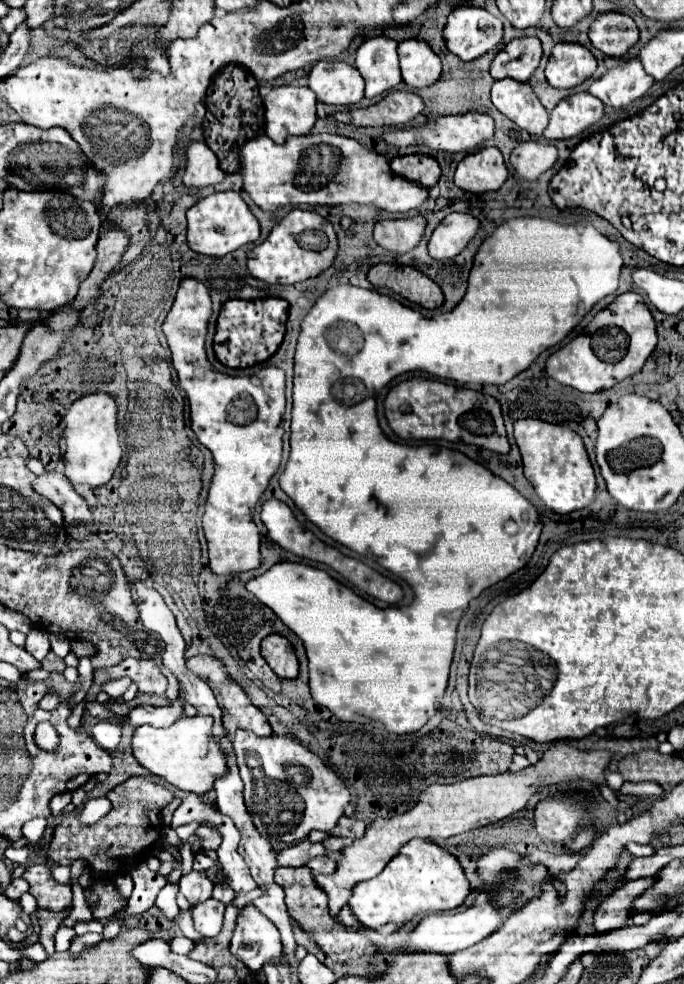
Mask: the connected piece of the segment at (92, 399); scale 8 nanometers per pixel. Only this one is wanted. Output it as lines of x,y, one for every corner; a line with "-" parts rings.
89,394
75,400
65,414
65,450
59,456
69,482
87,484
89,488
107,484
121,462
121,454
115,400
107,394

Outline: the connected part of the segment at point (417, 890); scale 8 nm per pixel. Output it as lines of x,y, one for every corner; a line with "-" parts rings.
415,838
399,850
379,876
353,888
349,906
365,928
385,935
402,928
417,914
437,914
459,908
469,892
469,880
457,858
429,840

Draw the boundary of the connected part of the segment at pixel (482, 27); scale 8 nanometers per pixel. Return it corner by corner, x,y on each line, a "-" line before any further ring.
459,6
449,14
443,38
453,54
469,62
501,42
503,24
485,8

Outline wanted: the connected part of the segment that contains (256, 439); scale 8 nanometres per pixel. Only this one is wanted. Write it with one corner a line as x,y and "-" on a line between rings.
185,278
179,284
173,308
169,310
163,322
163,334
171,350
171,360
179,376
179,386
185,390
189,398
191,430
195,432
197,440
211,450
213,462
215,462
215,474
211,478
211,486
205,498
205,514
201,518
201,526
203,526
205,540
209,546
209,566
215,574
237,574
237,572
253,570
261,562
259,530
251,518
251,510
255,508
271,476
279,470
279,464
281,464
281,436
283,436
281,420
285,412
285,372
281,368
267,366
267,368
261,368
251,378
251,376
229,376
229,374
213,370
203,348
209,316
211,316
209,290
199,280

